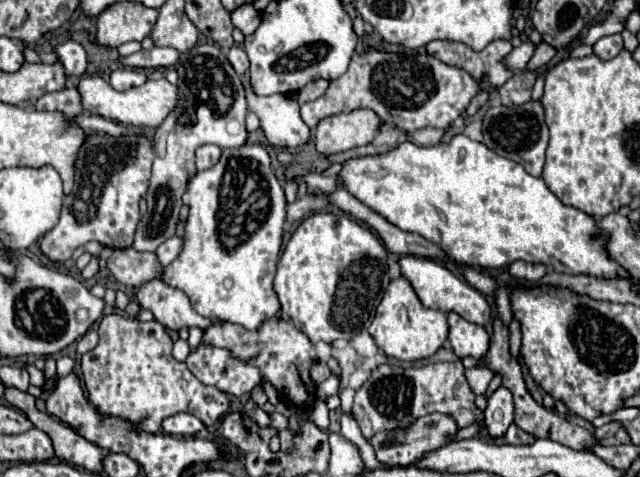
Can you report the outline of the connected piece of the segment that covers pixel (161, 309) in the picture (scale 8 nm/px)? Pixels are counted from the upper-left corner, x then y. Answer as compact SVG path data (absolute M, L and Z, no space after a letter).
M152 279L140 285L136 291L136 299L142 309L148 309L154 313L156 321L164 323L164 327L174 331L182 327L208 329L214 323L208 317L200 317L192 309L188 297L180 289L166 285L162 279Z

